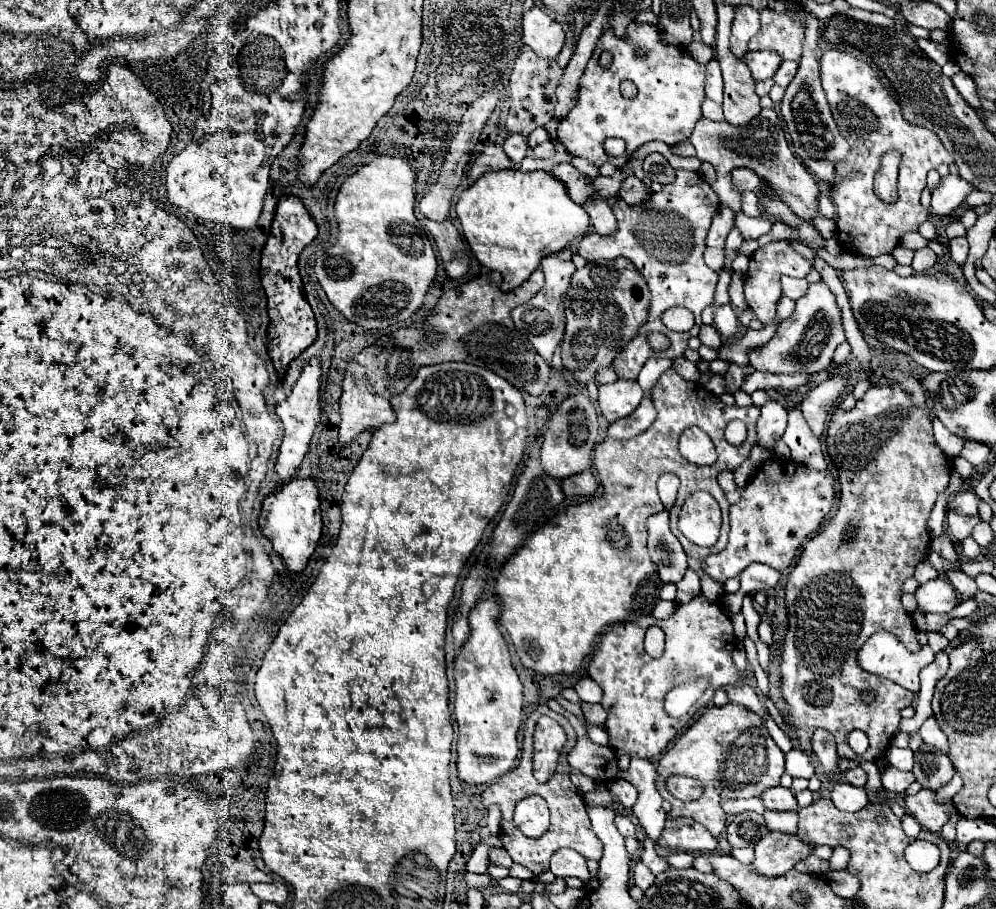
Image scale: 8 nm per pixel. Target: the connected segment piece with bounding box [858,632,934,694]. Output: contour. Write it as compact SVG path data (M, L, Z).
M876 632L858 650L858 666L864 672L870 672L870 674L878 674L882 678L888 678L888 680L900 684L902 688L906 688L906 690L910 690L914 694L920 690L920 678L918 678L920 670L924 666L928 666L932 660L934 660L934 652L930 650L928 644L922 646L920 652L910 652L910 650L906 650L906 646L902 646L902 642L892 632Z

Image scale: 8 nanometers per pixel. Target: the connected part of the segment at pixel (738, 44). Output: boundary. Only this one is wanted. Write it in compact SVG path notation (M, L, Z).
M736 6L736 18L732 24L732 36L730 36L730 50L736 58L744 58L748 52L750 38L760 30L760 18L758 12L750 6Z

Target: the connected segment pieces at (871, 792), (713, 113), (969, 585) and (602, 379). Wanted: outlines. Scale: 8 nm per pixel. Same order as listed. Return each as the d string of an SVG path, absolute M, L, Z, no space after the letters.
M862 761L860 766L867 774L867 783L865 785L865 791L870 802L875 802L879 798L878 790L882 787L881 774L877 768L875 762Z
M708 98L702 104L702 116L704 118L710 118L710 120L724 120L722 106L716 104L716 102L712 102L712 100L708 100Z
M948 568L948 570L944 570L944 574L948 576L950 584L952 584L962 596L966 596L966 598L974 598L974 596L976 596L976 592L978 592L976 582L974 582L970 576L966 576L962 570L958 570L958 568Z
M599 367L596 372L596 380L601 384L613 383L618 380L612 367Z

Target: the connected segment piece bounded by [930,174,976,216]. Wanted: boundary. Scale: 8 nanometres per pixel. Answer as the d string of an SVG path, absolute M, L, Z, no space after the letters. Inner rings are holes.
M952 174L942 176L938 188L934 188L934 192L932 192L932 206L930 208L938 216L948 216L964 202L964 198L972 190L976 190L976 188L970 182L962 180L960 176L952 176Z

